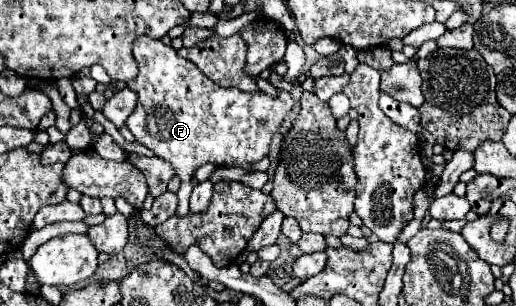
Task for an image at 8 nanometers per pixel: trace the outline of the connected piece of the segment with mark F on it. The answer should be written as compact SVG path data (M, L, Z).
M140 36L134 42L134 58L138 62L138 76L126 82L138 94L138 106L134 114L128 118L126 126L134 134L136 142L150 148L158 158L170 162L181 180L177 192L179 199L176 215L183 217L189 212L189 199L193 190L191 183L196 168L204 164L214 166L238 166L246 172L252 172L252 164L262 160L268 150L272 136L280 130L282 120L290 114L294 106L294 98L290 92L276 88L278 94L270 96L266 92L242 92L238 88L220 88L208 76L204 76L192 62L178 56L178 52L164 44L162 40Z

